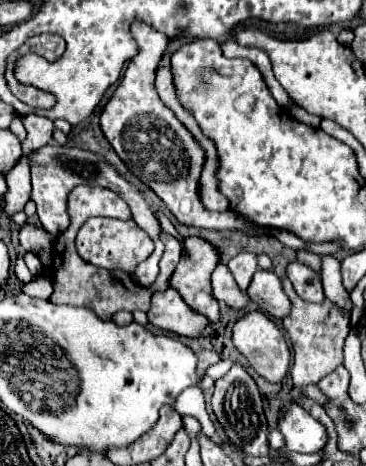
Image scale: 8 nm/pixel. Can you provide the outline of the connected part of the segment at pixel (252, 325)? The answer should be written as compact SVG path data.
M249 311L245 313L235 325L233 325L233 343L235 347L243 353L243 357L249 361L249 365L267 381L271 383L279 383L283 381L283 377L287 375L289 369L289 347L279 331L279 327L275 325L275 321L263 313L263 311Z

